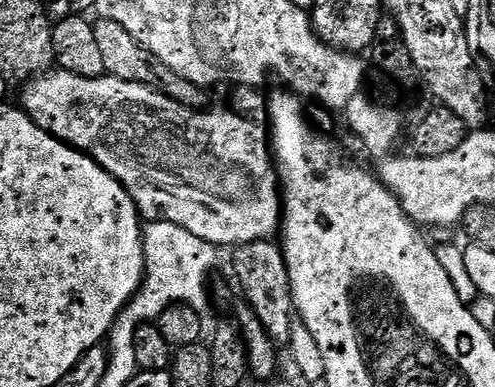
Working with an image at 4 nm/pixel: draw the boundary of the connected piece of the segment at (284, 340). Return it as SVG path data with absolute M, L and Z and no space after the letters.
M272 240L240 244L233 252L233 271L245 289L246 303L259 317L265 332L274 344L286 346L291 337L291 325L295 318L293 295L290 293L290 274L287 273L285 255L280 246Z

